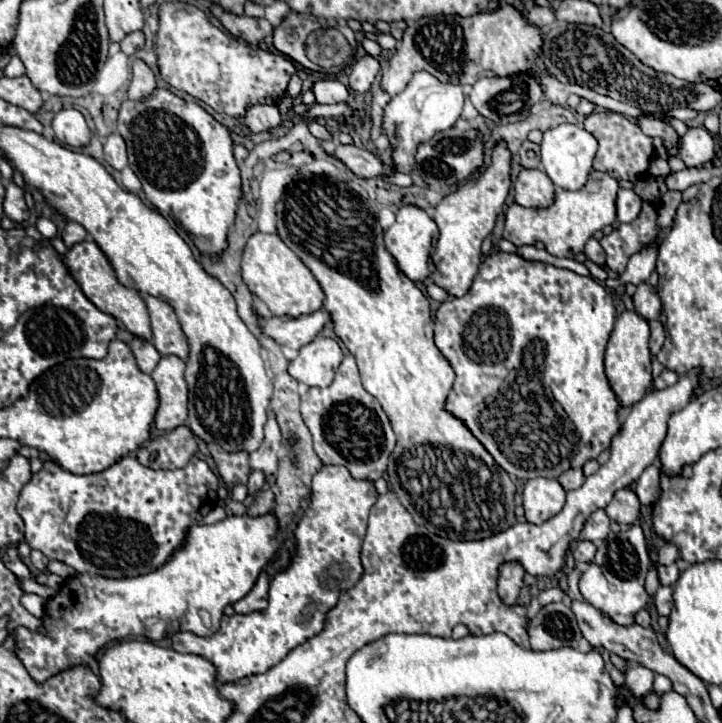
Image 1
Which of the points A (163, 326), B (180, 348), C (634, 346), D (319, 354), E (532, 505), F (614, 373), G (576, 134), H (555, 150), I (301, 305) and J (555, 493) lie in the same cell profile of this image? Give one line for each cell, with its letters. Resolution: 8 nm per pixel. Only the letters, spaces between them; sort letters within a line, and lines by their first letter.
A B
C F
D
E J
G H
I

